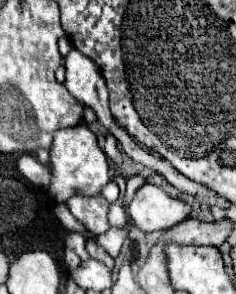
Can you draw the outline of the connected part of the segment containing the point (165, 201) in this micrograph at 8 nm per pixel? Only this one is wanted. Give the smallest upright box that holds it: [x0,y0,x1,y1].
[127,183,191,233]

